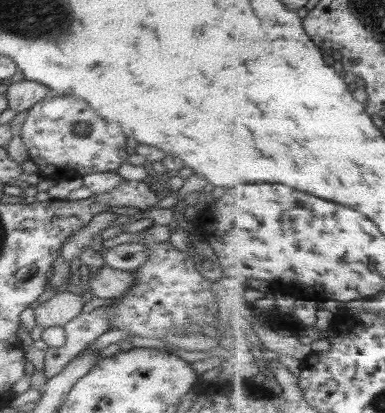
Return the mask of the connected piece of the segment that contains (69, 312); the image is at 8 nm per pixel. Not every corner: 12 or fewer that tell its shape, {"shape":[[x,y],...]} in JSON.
{"shape":[[62,291],[35,305],[35,323],[62,326],[83,311],[82,293]]}

